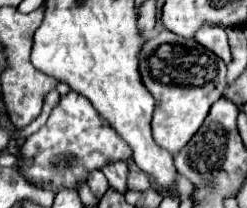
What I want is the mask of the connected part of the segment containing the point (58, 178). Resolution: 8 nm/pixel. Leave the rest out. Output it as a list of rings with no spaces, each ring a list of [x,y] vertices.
[[[75,92],[61,96],[57,106],[51,110],[45,126],[37,134],[29,136],[21,146],[21,154],[33,162],[31,166],[21,168],[23,174],[27,174],[33,182],[51,186],[55,192],[65,186],[77,188],[77,184],[83,182],[89,172],[99,170],[109,162],[131,158],[127,146],[123,146],[123,142],[115,138],[115,132],[99,118],[99,114],[95,114],[85,98]]]

